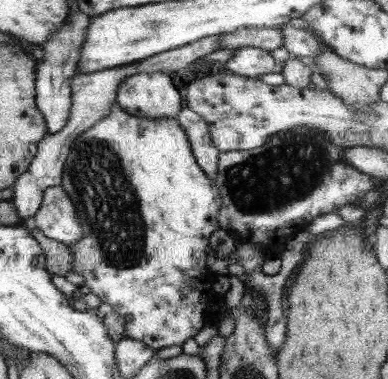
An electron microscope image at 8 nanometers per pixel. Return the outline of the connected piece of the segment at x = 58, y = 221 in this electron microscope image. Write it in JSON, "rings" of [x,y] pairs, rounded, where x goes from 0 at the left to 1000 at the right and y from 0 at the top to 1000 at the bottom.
{"rings":[[[157,491],[113,499],[108,541],[88,565],[90,602],[119,625],[178,649],[211,628],[214,607],[198,575],[196,546]]]}

